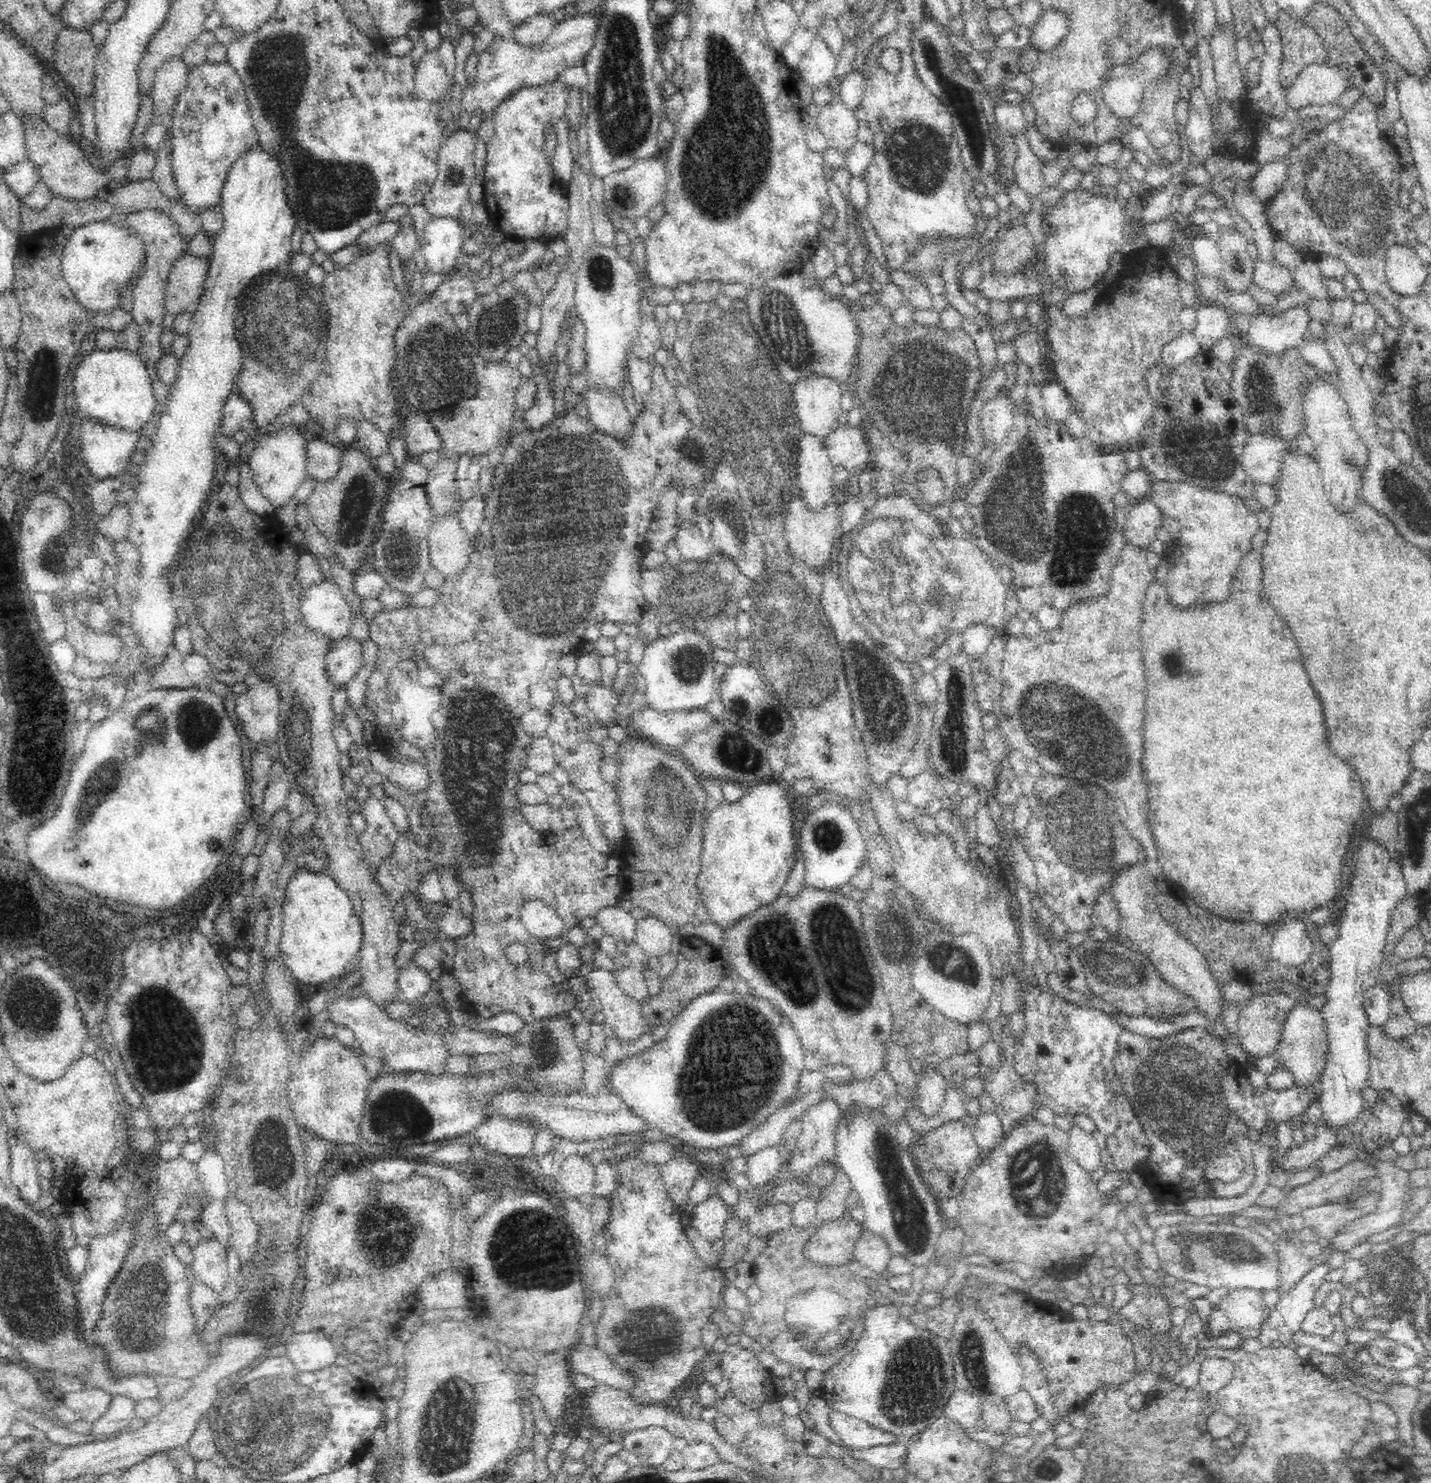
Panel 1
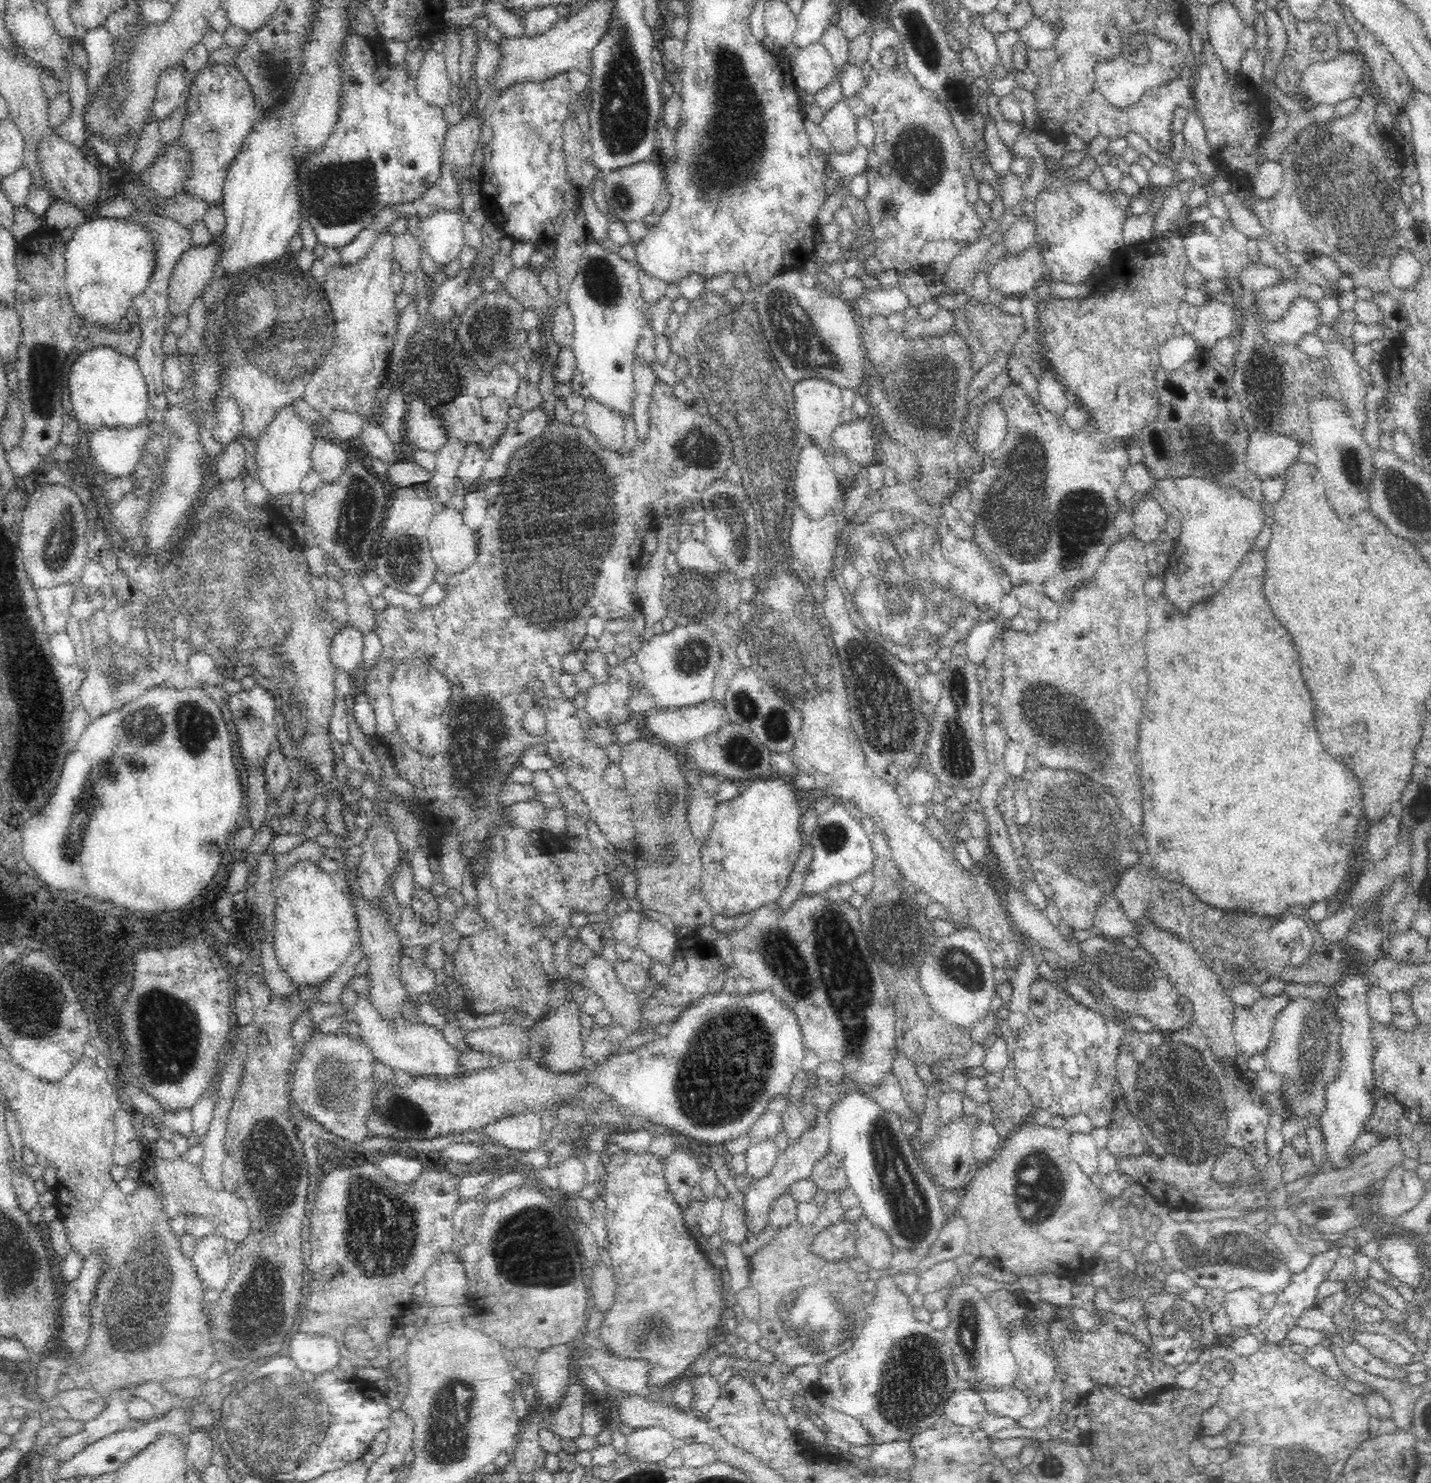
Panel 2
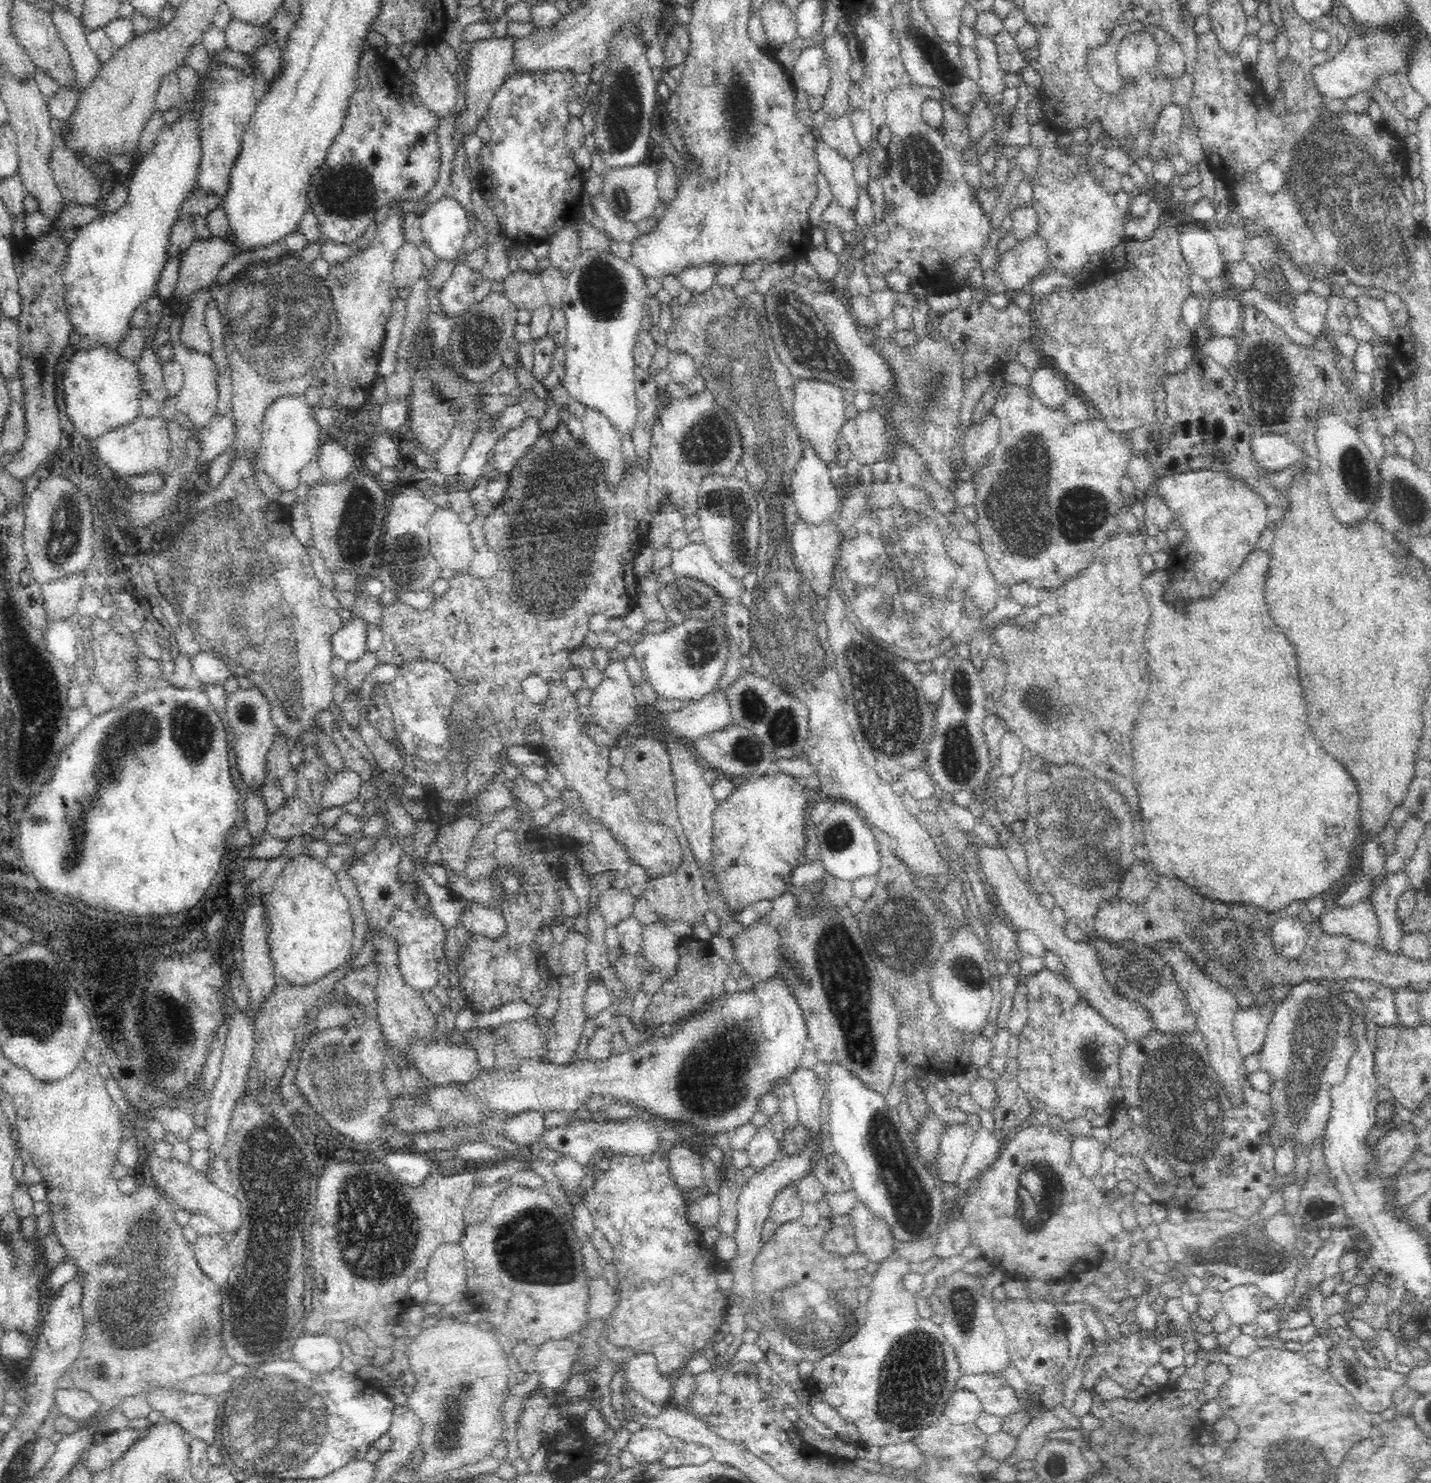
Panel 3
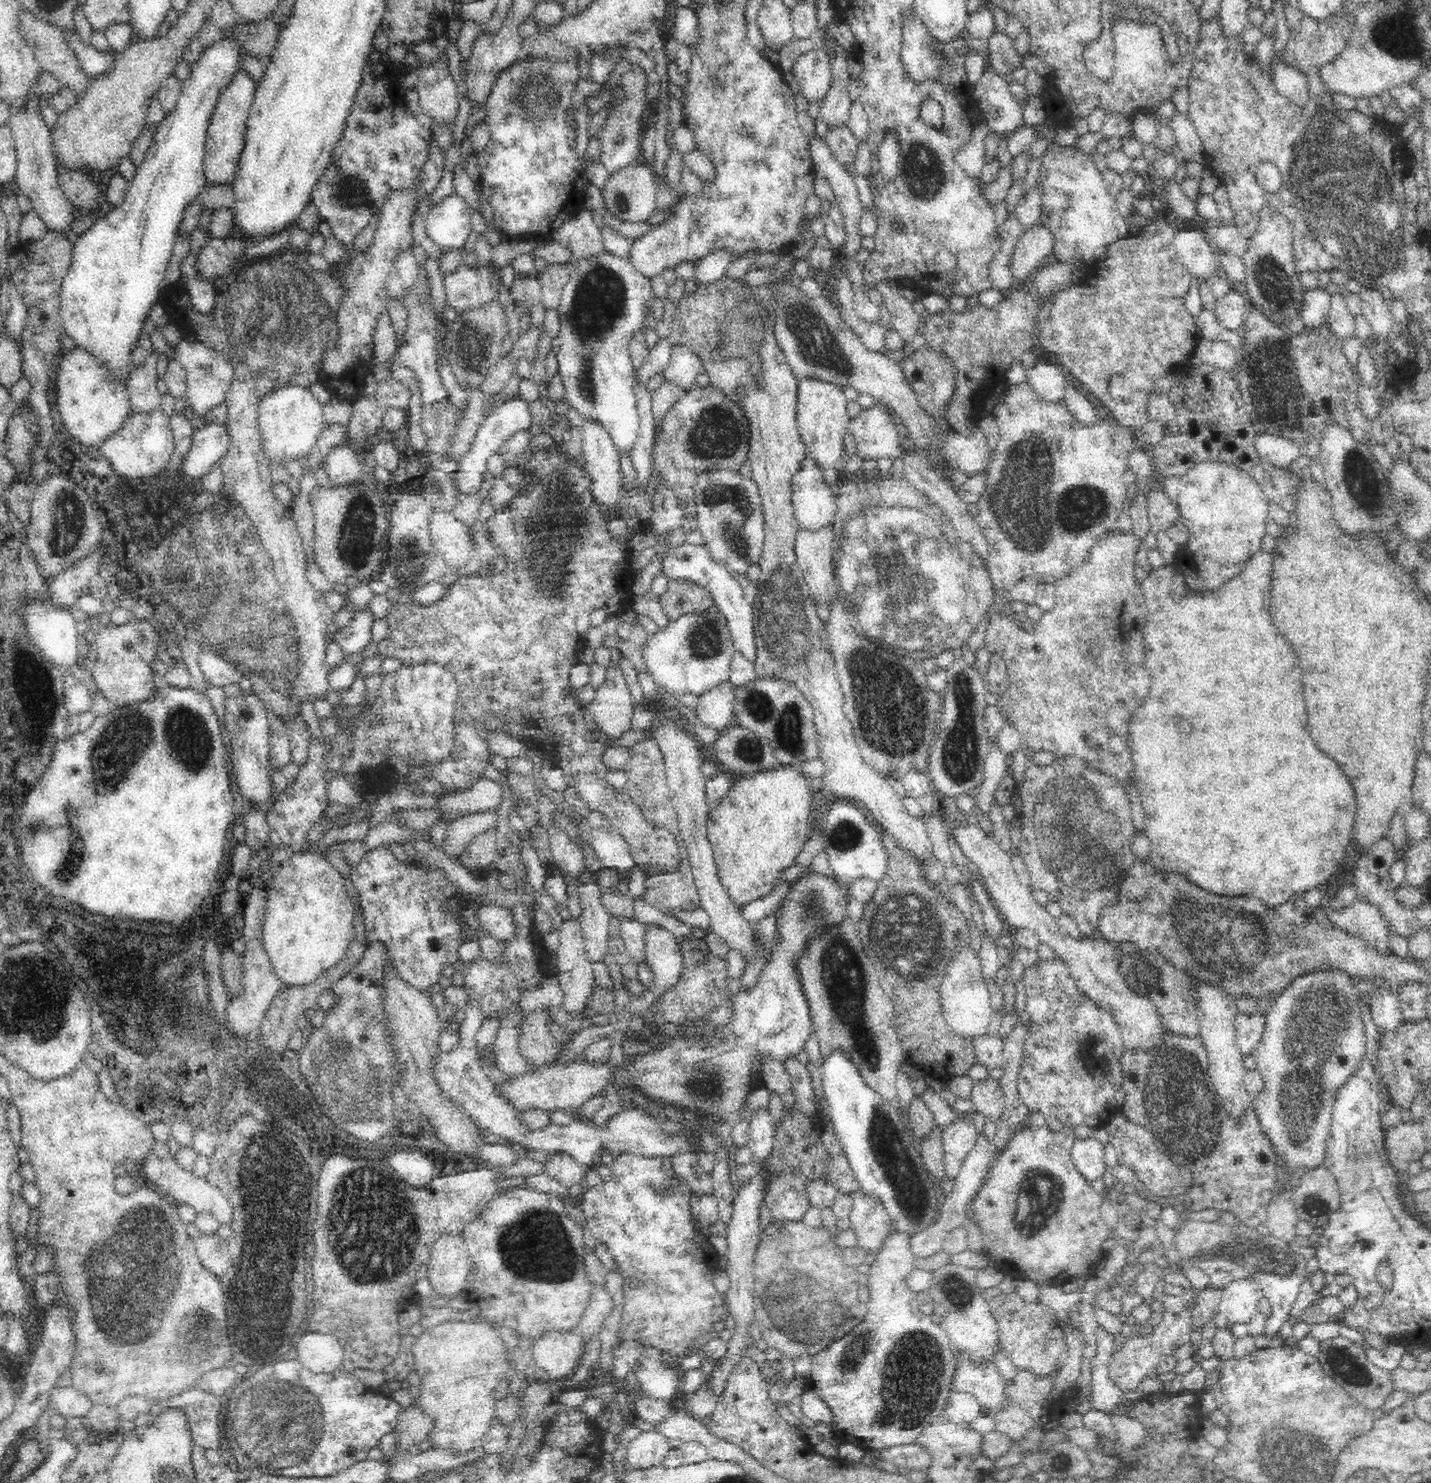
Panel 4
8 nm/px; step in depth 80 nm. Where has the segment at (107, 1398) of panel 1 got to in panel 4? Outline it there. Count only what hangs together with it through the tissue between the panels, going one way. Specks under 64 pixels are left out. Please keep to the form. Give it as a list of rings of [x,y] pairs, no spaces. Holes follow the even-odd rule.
[[[55,1387],[51,1391],[50,1408],[65,1419],[84,1417],[95,1405],[73,1387]]]

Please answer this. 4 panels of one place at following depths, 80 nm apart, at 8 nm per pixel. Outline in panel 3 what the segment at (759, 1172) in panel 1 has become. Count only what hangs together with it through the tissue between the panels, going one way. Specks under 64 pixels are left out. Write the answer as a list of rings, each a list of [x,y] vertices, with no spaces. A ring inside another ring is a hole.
[[[770,1127],[762,1128],[754,1134],[750,1144],[745,1149],[748,1152],[749,1165],[754,1172],[762,1172],[764,1166],[770,1166],[771,1162],[780,1154],[780,1142]]]

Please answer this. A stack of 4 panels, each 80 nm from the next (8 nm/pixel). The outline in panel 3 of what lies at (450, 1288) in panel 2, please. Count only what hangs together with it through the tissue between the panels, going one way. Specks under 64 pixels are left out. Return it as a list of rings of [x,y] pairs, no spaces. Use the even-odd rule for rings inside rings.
[[[460,1242],[442,1244],[436,1249],[424,1280],[429,1288],[429,1303],[445,1306],[466,1298],[468,1285],[464,1259]]]

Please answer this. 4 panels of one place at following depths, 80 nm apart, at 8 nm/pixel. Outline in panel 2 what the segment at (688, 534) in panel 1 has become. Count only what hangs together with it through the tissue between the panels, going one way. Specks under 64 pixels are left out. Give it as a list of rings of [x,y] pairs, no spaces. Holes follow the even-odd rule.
[[[693,534],[679,542],[676,556],[680,569],[696,569],[706,575],[717,575],[724,568],[724,564],[712,555],[705,541],[698,541]]]

